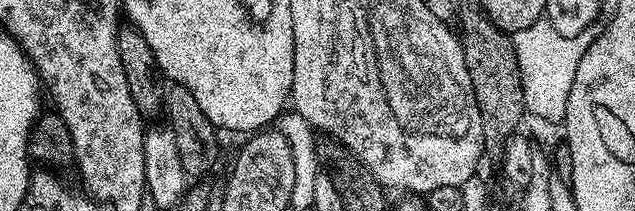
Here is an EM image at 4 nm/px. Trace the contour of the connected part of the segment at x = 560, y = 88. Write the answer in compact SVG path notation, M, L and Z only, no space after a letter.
M543 19L532 23L532 27L524 27L524 31L513 34L516 63L520 67L520 79L524 91L524 103L527 114L542 121L565 122L568 95L572 91L572 83L576 79L576 67L580 67L580 59L584 59L584 51L598 38L600 29L597 24L589 25L580 35L565 39L556 39L554 28L549 21Z

